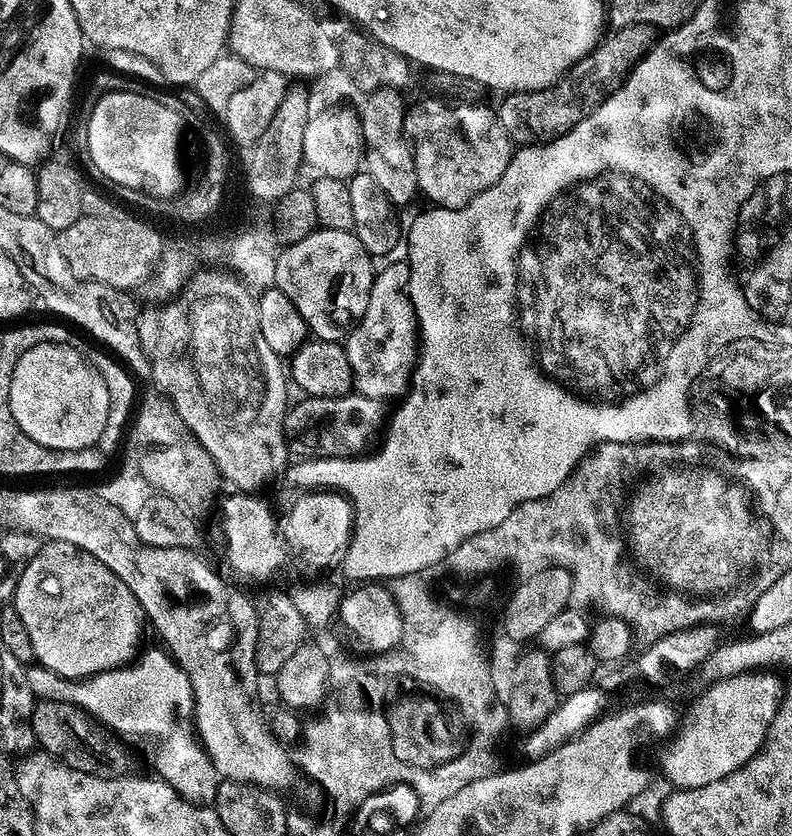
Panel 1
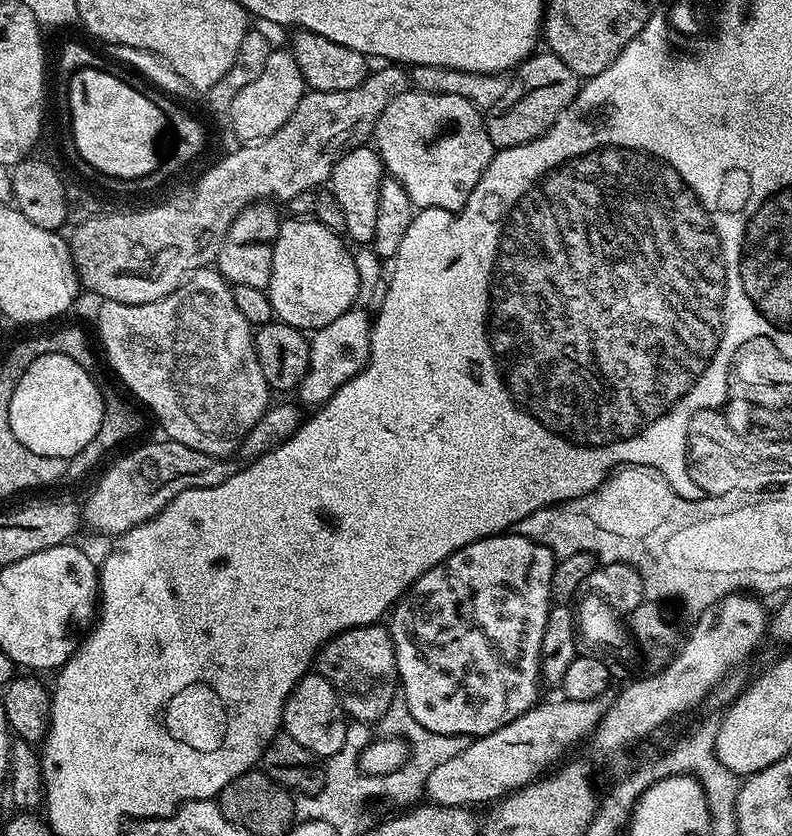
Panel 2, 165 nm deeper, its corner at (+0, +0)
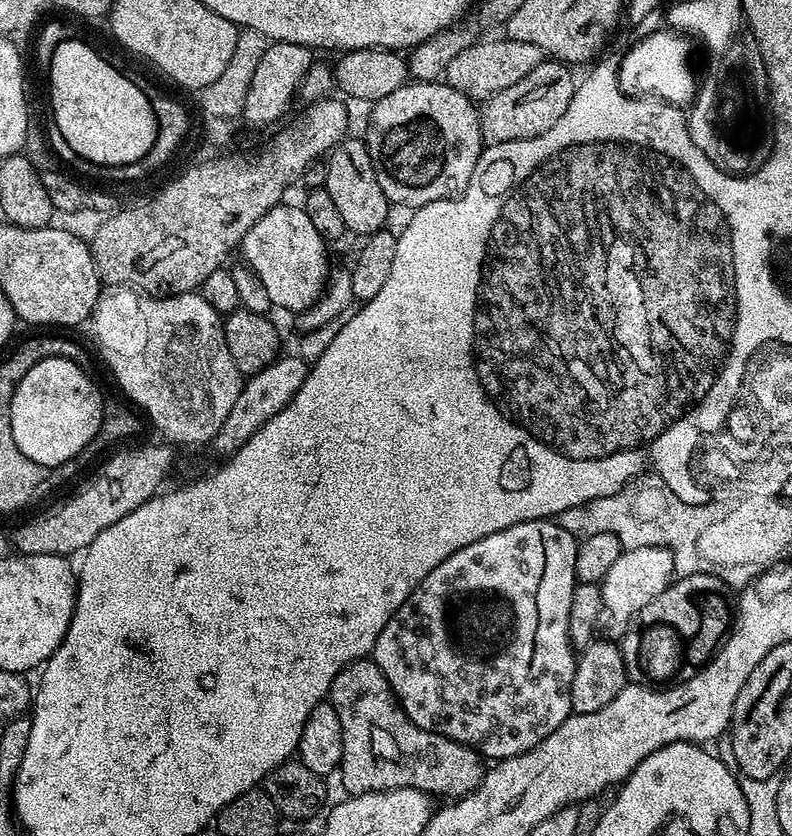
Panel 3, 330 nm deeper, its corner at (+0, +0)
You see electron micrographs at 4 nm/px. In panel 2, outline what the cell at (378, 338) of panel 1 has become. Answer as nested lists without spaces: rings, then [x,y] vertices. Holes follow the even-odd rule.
[[[353,306],[346,314],[326,326],[315,329],[309,339],[310,362],[306,374],[298,387],[301,405],[319,406],[337,392],[350,378],[354,378],[368,363],[368,347],[372,333],[372,320],[364,313],[365,309]]]

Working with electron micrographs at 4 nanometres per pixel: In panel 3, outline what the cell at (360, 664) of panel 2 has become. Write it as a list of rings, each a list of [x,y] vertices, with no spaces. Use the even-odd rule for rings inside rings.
[[[371,658],[347,664],[335,676],[334,682],[331,683],[328,702],[334,706],[342,725],[343,758],[340,769],[345,790],[353,796],[361,796],[367,792],[385,792],[395,788],[416,788],[433,798],[463,798],[469,792],[473,792],[484,779],[486,768],[485,765],[480,765],[480,753],[467,744],[456,744],[436,732],[422,730],[409,720],[392,692],[390,682],[386,682],[386,674],[378,670],[375,660]]]

